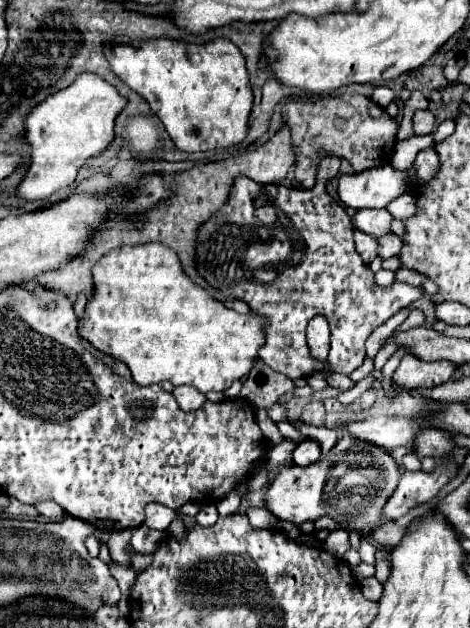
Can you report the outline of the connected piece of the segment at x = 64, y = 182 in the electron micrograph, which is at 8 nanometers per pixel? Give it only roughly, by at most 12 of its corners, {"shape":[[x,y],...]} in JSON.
{"shape":[[81,73],[25,115],[23,201],[47,199],[115,139],[127,99]]}

